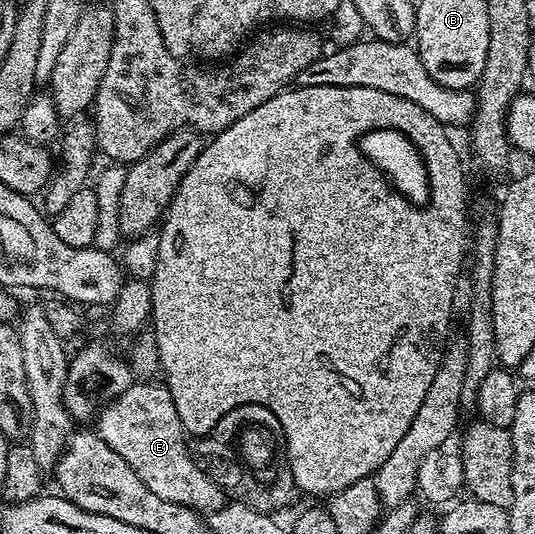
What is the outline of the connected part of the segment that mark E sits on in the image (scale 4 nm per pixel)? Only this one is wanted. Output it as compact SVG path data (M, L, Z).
M137 380L115 396L117 398L105 410L103 407L99 411L98 433L130 468L134 468L134 472L138 472L138 480L142 480L154 496L189 506L197 512L211 512L226 505L222 487L188 451L190 438L184 432L182 420L178 420L178 408L174 408L167 386L156 380Z

